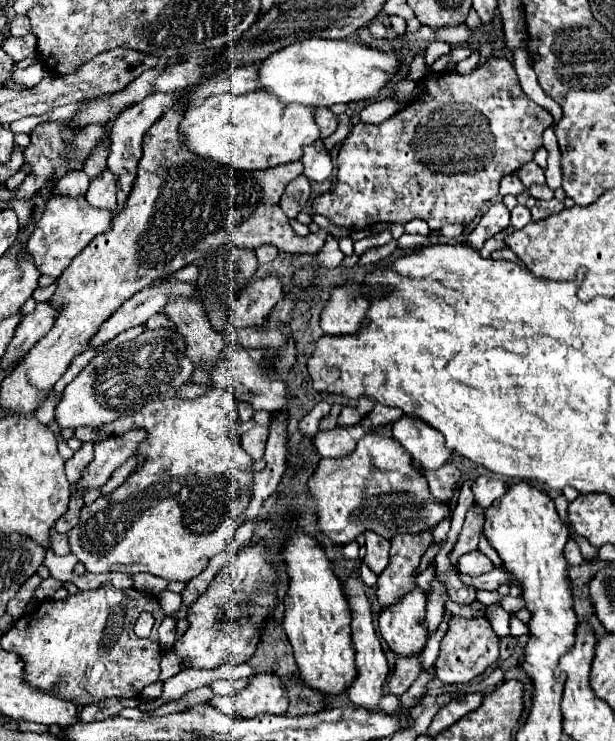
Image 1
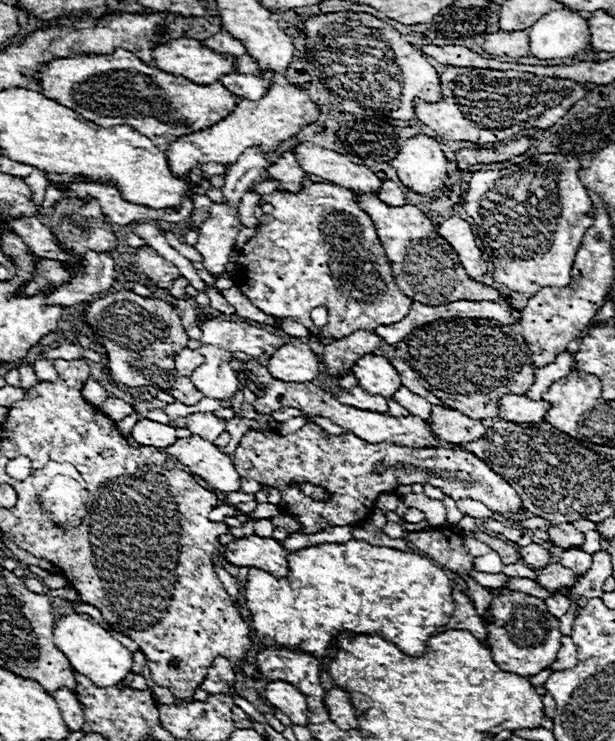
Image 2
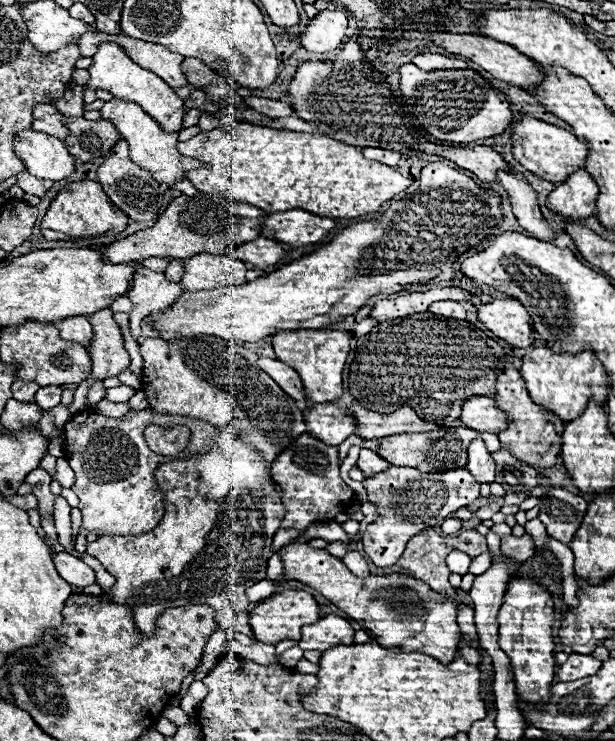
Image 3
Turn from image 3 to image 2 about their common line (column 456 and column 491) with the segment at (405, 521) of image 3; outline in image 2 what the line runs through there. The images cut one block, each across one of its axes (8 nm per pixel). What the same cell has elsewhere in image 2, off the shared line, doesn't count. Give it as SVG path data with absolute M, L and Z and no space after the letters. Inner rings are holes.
M314 422L304 424L298 432L292 434L278 434L276 430L250 430L242 436L236 454L234 454L234 466L238 470L238 474L242 474L242 478L250 478L256 480L260 484L268 484L280 490L280 504L278 508L282 510L282 514L298 518L302 528L300 534L316 534L328 526L354 526L360 520L368 518L370 512L374 510L374 502L382 492L394 492L394 488L398 484L432 484L438 486L444 494L452 496L454 500L458 498L472 498L478 500L482 504L486 504L492 512L498 512L506 518L516 516L520 512L524 512L522 508L522 500L520 496L510 488L510 484L506 480L502 480L502 476L498 476L486 462L482 462L478 456L462 450L462 448L410 448L410 446L402 446L402 444L394 444L394 442L378 442L378 444L370 444L362 438L356 438L354 434L342 434L342 436L330 436L328 432L324 432L320 426L316 426ZM292 480L300 480L300 482L312 482L318 486L324 486L326 490L334 492L330 502L314 502L312 498L304 496L298 488L288 488L288 484Z

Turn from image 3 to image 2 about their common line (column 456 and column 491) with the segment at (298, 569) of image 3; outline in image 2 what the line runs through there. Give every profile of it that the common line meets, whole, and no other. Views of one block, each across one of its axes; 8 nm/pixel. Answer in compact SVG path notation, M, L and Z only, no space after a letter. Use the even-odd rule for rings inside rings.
M504 590L492 600L490 612L496 618L496 622L486 624L488 638L484 644L488 644L494 662L504 672L518 676L534 676L556 662L556 654L560 650L560 638L562 638L558 630L560 622L546 610L542 598L530 596L526 592Z

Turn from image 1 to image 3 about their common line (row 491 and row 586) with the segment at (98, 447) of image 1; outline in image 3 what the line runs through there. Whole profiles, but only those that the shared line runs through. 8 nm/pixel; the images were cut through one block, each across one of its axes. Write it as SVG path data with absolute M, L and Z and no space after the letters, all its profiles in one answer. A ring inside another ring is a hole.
M68 552L54 554L54 564L56 564L56 570L60 572L60 576L72 586L86 588L90 584L96 584L94 570L88 564L84 564L80 558L76 558Z

